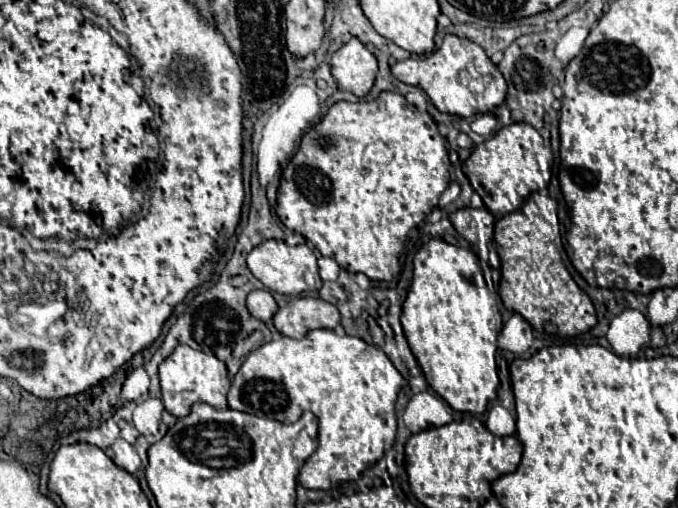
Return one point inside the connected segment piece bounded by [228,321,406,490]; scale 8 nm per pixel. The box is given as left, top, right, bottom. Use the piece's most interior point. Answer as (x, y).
(352, 387)

